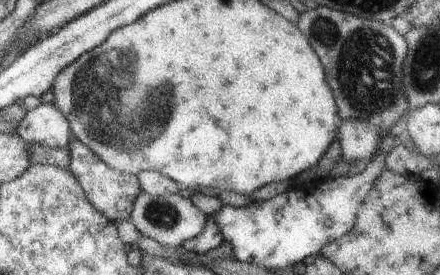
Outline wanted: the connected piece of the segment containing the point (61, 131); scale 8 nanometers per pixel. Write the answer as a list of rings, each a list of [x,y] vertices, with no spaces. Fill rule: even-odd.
[[[39,103],[17,122],[16,134],[23,142],[49,148],[66,147],[71,139],[69,123],[52,104]]]

